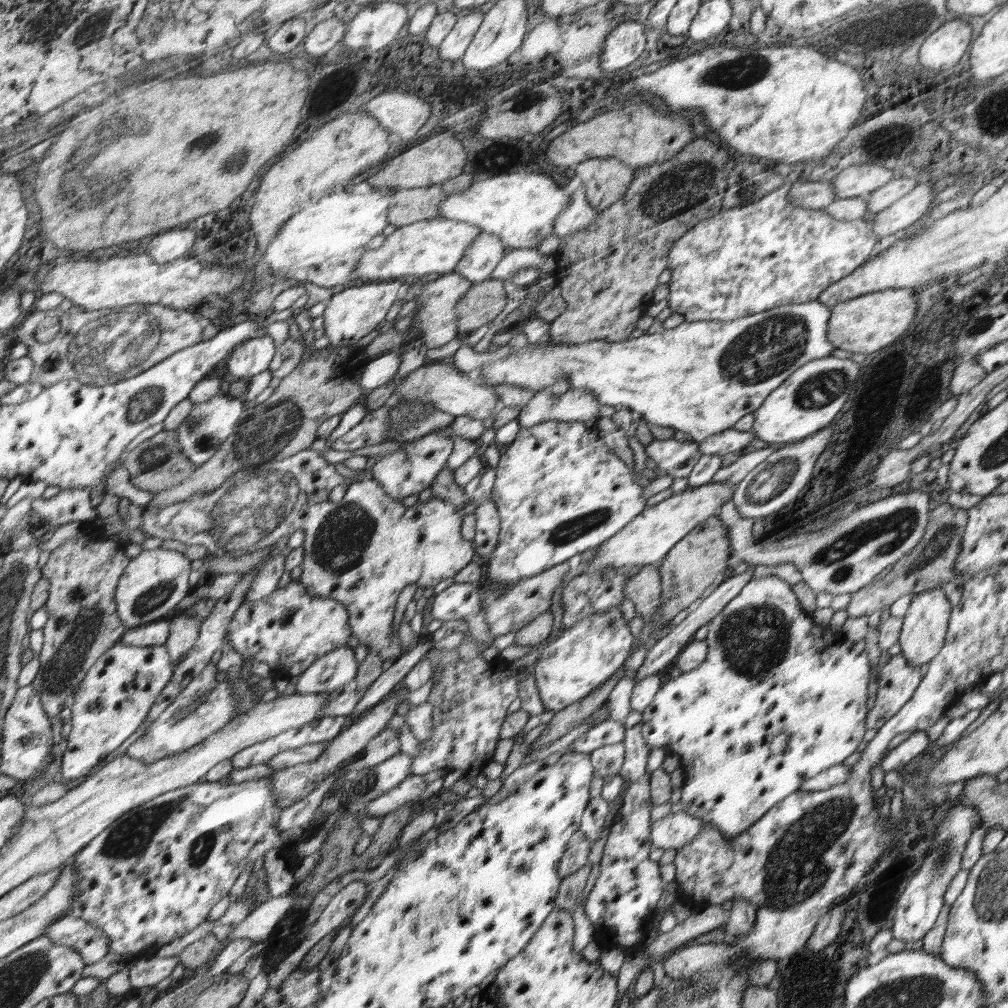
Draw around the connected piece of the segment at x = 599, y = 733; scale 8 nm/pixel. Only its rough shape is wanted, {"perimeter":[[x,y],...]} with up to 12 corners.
{"perimeter":[[609,718],[579,737],[568,753],[590,754],[623,743],[625,726]]}

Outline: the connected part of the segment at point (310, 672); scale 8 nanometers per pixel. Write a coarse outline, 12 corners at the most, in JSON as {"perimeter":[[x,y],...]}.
{"perimeter":[[336,648],[299,674],[295,692],[353,686],[358,667],[353,648]]}

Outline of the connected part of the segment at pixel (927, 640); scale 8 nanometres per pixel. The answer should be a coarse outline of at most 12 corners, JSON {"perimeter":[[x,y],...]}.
{"perimeter":[[943,589],[914,594],[898,639],[925,668],[944,646],[952,606]]}

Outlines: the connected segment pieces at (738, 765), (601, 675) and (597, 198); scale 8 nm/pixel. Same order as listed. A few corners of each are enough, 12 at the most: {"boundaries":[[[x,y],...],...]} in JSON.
{"boundaries":[[[776,576],[641,713],[730,839],[866,734],[865,638]],[[620,607],[546,643],[532,669],[554,713],[592,695],[635,642]],[[590,158],[576,175],[602,211],[627,194],[637,168]]]}

